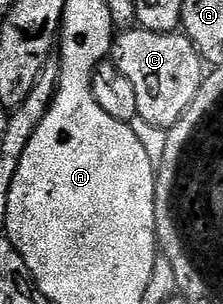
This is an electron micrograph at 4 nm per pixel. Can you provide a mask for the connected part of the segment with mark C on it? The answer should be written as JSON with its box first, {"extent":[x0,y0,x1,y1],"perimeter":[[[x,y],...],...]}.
{"extent":[111,29,203,128],"perimeter":[[[122,29],[113,39],[111,61],[134,89],[137,116],[162,128],[176,124],[203,79],[200,53],[184,32]]]}

